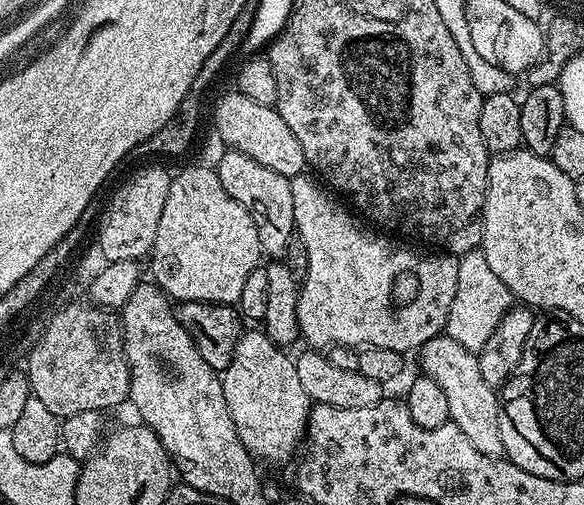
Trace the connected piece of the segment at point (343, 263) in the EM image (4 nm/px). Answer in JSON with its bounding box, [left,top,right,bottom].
[290,174,458,354]

